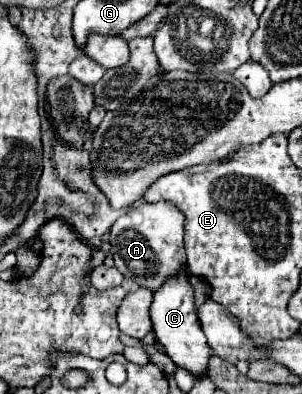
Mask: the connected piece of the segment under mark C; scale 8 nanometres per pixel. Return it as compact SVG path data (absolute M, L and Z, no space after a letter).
M186 272L174 276L172 280L166 280L166 284L158 292L154 292L150 316L152 316L156 340L166 348L166 354L170 356L170 360L178 368L188 370L196 378L206 376L208 358L212 356L212 350L206 344L206 336L200 328L200 322L196 316L196 306L194 306L194 292L192 292Z

